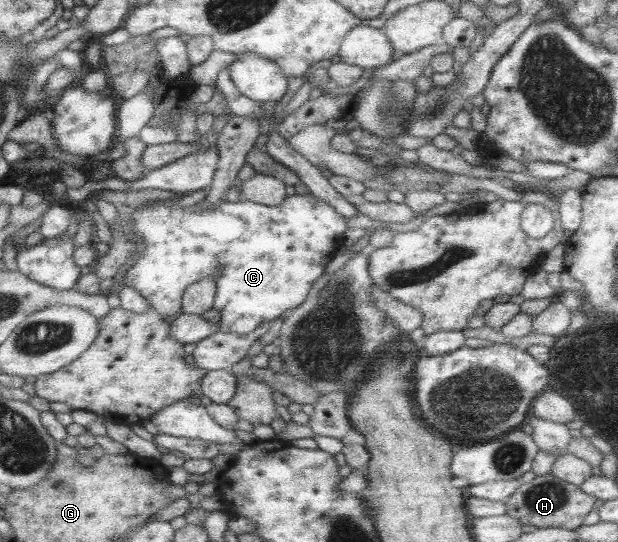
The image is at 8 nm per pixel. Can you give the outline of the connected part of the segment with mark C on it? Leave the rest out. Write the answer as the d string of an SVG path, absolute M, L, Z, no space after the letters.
M294 194L286 196L279 204L273 204L272 206L239 199L237 202L227 202L222 200L220 203L215 203L213 206L206 206L205 208L198 203L191 207L183 208L177 201L172 201L170 203L166 203L166 201L150 202L148 205L143 204L139 207L140 211L135 211L130 216L129 227L130 232L138 239L138 241L144 243L144 247L142 248L143 252L141 252L140 257L132 263L132 268L126 271L122 285L134 289L146 303L150 304L152 309L155 309L165 318L169 315L178 315L178 313L181 313L180 298L182 292L184 292L184 289L188 287L188 285L195 283L200 279L214 277L215 295L212 308L218 312L220 317L218 323L219 330L235 333L236 335L246 335L247 333L254 331L260 323L266 323L266 321L276 319L276 317L282 315L284 311L294 309L295 306L300 305L304 299L307 299L307 296L312 291L312 284L323 274L327 263L332 260L337 253L337 249L343 241L343 233L347 229L344 217L340 217L340 215L336 214L334 209L327 203L324 203L323 200L316 199L314 195L310 194Z

